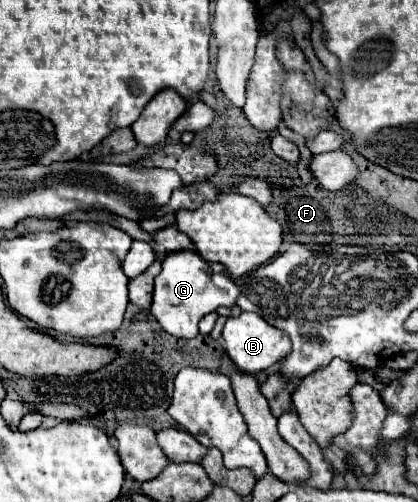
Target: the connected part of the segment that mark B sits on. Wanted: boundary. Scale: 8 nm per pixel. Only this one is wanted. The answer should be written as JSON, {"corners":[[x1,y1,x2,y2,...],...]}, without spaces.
{"corners":[[240,313,238,317,228,317,226,325,222,329,224,337,224,351,234,361,234,365,248,375,254,375,258,371,268,369,270,365,284,359,284,355,290,349,290,341,286,333,280,333,278,329,272,329,272,325,264,323,262,317,256,313]]}

